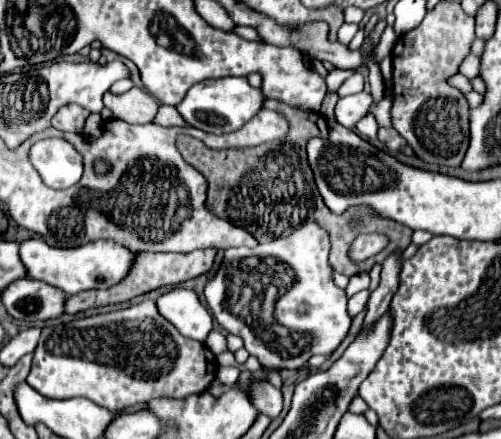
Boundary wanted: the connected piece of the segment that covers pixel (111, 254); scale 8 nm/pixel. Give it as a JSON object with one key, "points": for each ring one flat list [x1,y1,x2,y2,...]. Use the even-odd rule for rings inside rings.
{"points":[[41,238,21,242,19,256,31,278,57,286,63,292,67,292,67,296,73,296,75,292,111,288,113,284,119,284,121,280,125,280,125,276,129,274,129,266,133,268,133,260,137,258,135,252,127,250,125,246,113,240,95,240,75,248,53,248,45,244,45,240]]}

